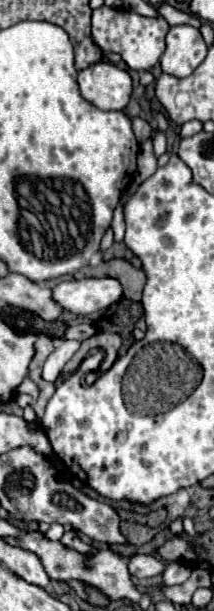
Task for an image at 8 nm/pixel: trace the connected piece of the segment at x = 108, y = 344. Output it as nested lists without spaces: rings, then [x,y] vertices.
[[[97,333],[97,335],[89,337],[87,341],[81,343],[79,351],[67,361],[63,373],[73,373],[73,371],[79,367],[79,363],[87,357],[87,353],[89,353],[91,349],[103,349],[103,351],[105,351],[107,369],[109,369],[109,367],[115,363],[115,359],[117,359],[119,347],[121,347],[121,337],[119,337],[117,333]]]

